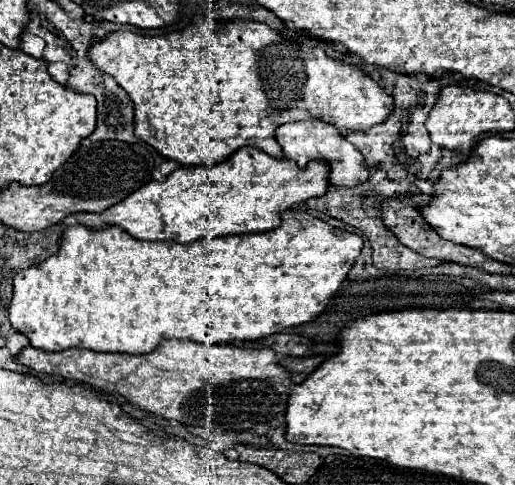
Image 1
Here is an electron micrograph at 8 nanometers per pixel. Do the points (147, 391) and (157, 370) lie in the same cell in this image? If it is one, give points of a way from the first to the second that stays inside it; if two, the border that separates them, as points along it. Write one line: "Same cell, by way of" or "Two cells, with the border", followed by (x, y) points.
Same cell, by way of (154, 379)

